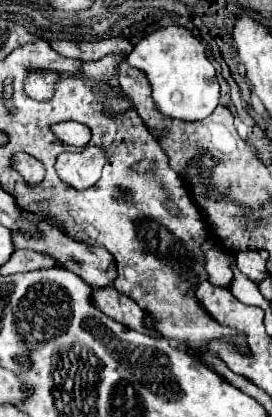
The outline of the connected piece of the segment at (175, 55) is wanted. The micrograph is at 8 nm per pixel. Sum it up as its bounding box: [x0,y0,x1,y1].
[127,24,219,120]

